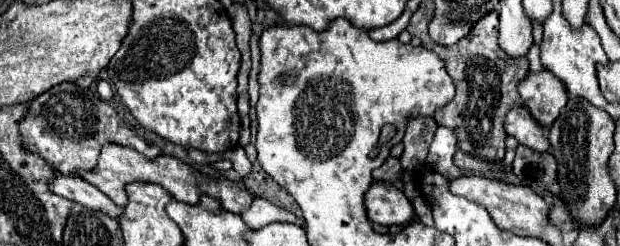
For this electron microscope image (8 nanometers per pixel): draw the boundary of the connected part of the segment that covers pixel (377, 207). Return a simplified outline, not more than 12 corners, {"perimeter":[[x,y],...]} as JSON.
{"perimeter":[[386,181],[364,195],[368,219],[386,227],[408,225],[412,203]]}

